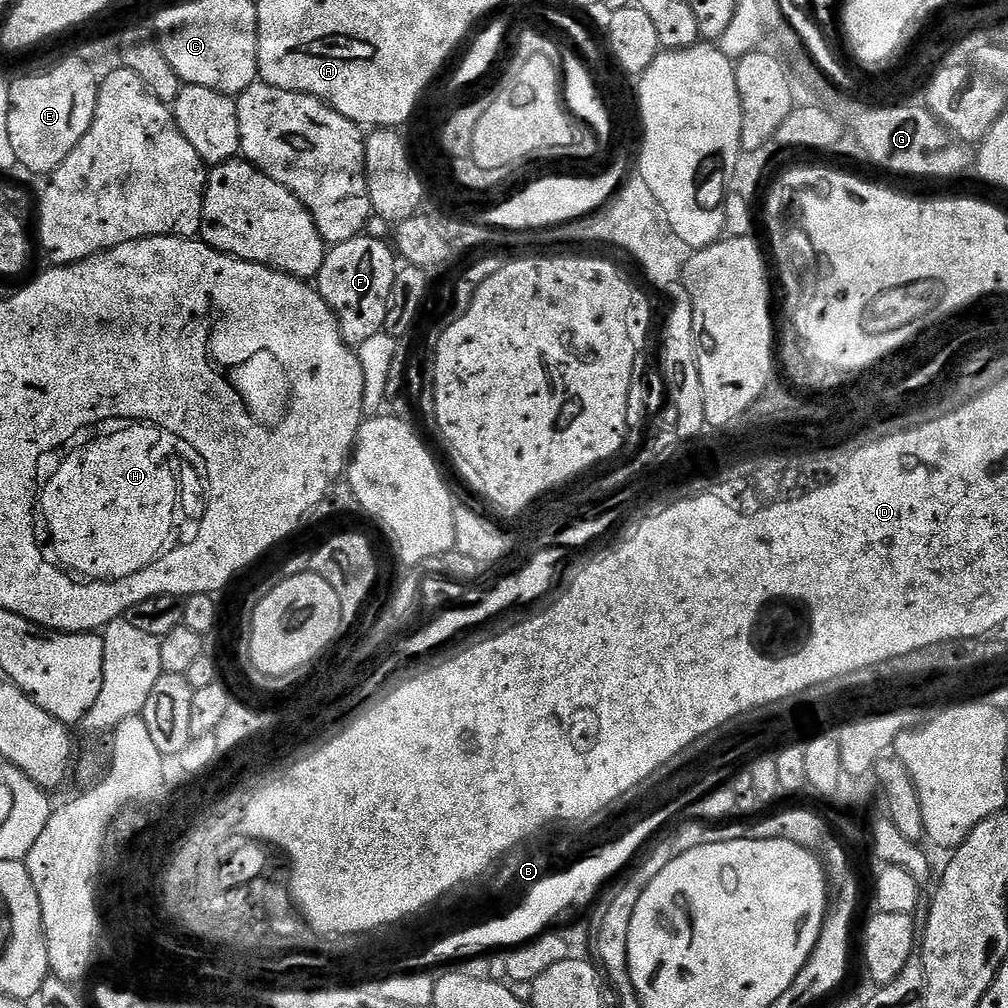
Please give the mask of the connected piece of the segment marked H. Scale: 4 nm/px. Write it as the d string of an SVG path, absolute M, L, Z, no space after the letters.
M132 428L132 432L120 432L120 436L112 436L112 440L100 440L100 444L92 444L92 448L76 452L76 456L72 456L72 460L60 468L60 476L48 484L44 508L48 508L48 520L52 520L56 552L60 552L60 560L64 560L64 564L48 564L48 568L52 568L52 572L60 572L68 584L76 584L76 588L96 588L96 584L124 584L124 580L132 580L132 576L140 576L140 572L156 568L156 564L148 564L148 560L160 552L168 524L172 524L172 472L168 472L168 464L160 464L160 460L156 460L156 444L160 444L160 432L148 432L148 428Z

